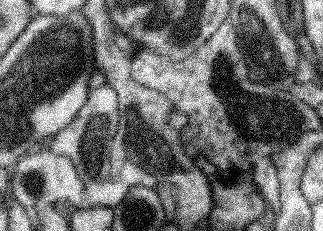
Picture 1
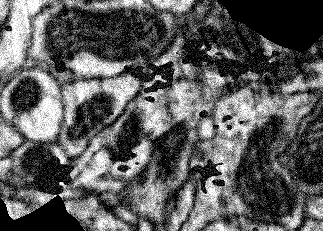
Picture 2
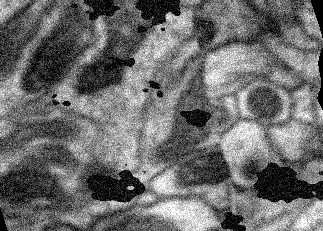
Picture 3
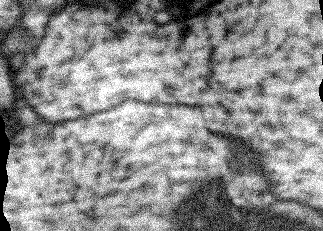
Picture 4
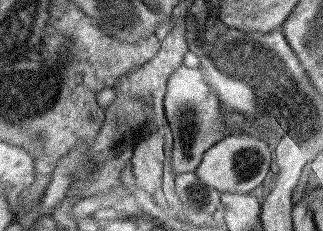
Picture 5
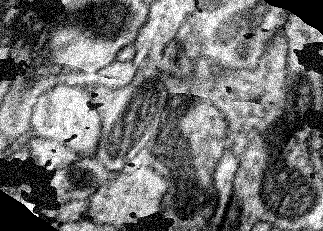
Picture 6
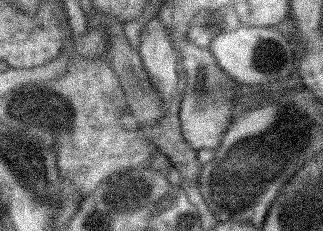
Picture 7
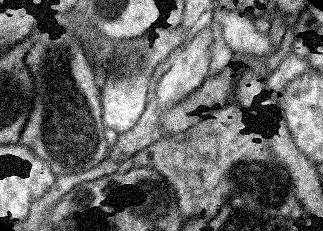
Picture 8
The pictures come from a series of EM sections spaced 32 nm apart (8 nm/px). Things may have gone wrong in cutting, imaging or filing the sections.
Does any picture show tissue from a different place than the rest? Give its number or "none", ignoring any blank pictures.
4

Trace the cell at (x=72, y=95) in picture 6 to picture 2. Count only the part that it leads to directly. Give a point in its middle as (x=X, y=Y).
(x=31, y=103)

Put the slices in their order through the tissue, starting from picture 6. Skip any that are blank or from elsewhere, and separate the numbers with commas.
6, 3, 1, 2, 5, 7, 8

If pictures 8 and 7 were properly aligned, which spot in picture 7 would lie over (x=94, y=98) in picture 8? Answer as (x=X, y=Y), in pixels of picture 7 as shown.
(x=236, y=132)

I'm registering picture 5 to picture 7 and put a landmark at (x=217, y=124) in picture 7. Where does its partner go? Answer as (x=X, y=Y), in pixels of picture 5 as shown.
(x=206, y=93)

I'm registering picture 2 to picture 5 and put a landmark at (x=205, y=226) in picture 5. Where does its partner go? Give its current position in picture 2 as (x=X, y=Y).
(x=7, y=179)

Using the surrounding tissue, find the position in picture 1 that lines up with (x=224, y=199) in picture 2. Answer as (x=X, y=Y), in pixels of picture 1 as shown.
(x=245, y=152)

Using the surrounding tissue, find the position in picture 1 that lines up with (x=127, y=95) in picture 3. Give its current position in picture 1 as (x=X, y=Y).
(x=196, y=89)

